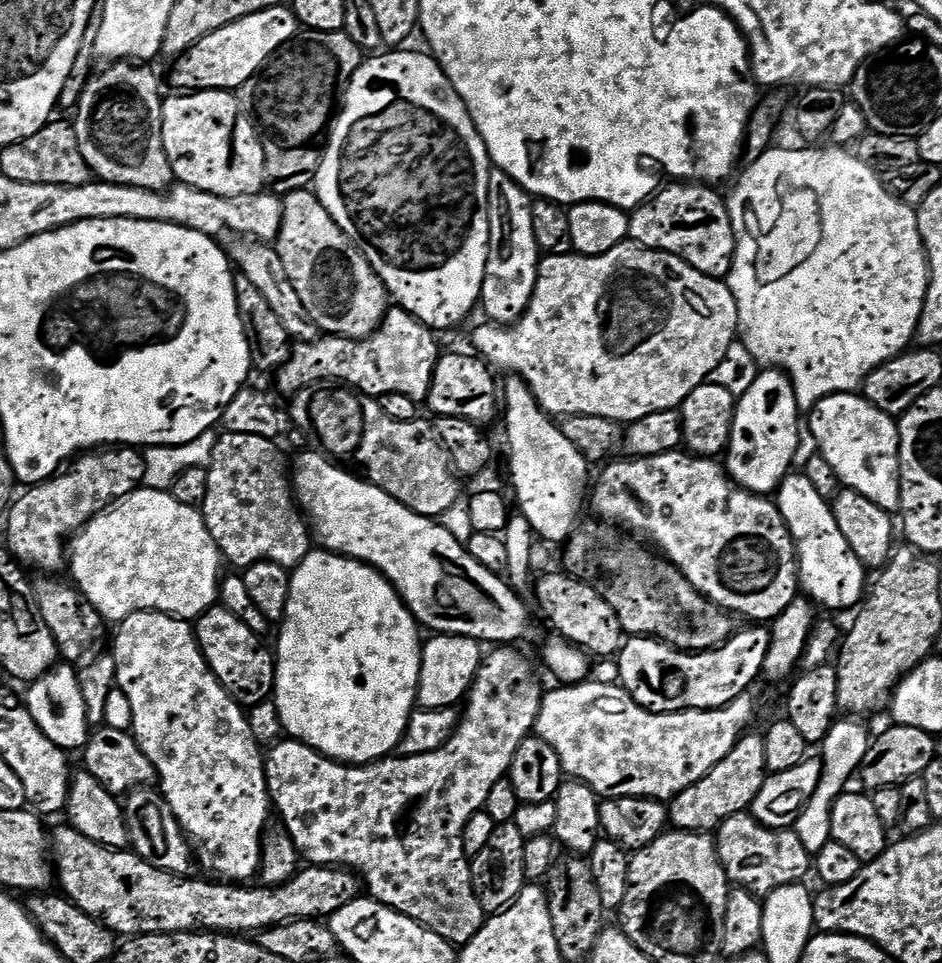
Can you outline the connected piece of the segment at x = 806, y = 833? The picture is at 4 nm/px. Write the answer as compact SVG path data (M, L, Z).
M846 716L837 719L832 724L827 736L820 743L820 759L822 760L822 776L819 779L818 787L811 795L810 802L803 808L803 813L796 820L794 831L802 841L802 846L806 847L809 855L817 855L828 842L832 840L832 812L837 798L844 795L851 778L859 773L862 759L866 756L866 750L872 741L871 734L867 728L858 720Z

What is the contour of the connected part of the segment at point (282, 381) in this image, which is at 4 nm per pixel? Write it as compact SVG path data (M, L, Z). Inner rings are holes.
M389 307L379 328L364 340L347 340L344 336L324 334L318 340L297 343L287 362L274 373L276 388L285 398L291 398L301 392L303 388L311 388L321 382L343 382L355 389L357 393L373 398L379 398L386 394L406 394L406 398L411 400L427 401L436 363L442 355L442 347L440 348L440 344L432 332L435 331L429 325L415 320L405 308Z

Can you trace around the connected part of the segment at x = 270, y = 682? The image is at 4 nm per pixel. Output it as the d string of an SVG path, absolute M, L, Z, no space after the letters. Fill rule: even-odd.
M213 606L196 617L194 631L210 670L237 704L251 706L273 695L276 687L273 649L269 645L267 648L265 641L256 636L246 622L234 618L234 614L222 606Z

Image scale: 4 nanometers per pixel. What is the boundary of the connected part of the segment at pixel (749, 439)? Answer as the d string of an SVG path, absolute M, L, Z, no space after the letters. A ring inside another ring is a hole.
M768 368L761 371L754 384L736 401L736 413L732 423L732 437L726 449L726 471L732 481L745 488L747 492L755 492L758 496L768 496L781 487L780 484L788 476L792 463L796 460L796 451L800 448L800 428L802 432L802 409L796 401L796 391L791 378L779 368Z

